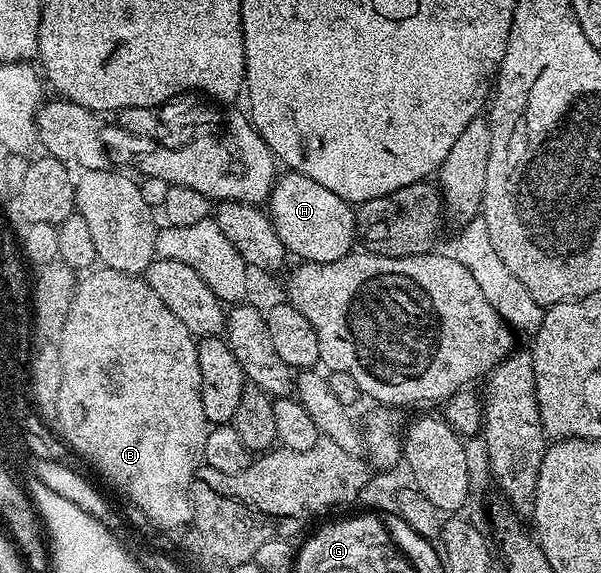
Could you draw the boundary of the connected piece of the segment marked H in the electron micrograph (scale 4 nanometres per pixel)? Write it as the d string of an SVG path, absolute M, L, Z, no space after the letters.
M289 170L283 173L275 179L270 192L268 215L287 253L291 257L299 256L299 261L312 264L336 262L347 256L356 244L355 209L350 201L340 198L340 194L332 194L332 190L320 186L320 182L312 182L312 178L304 174Z

